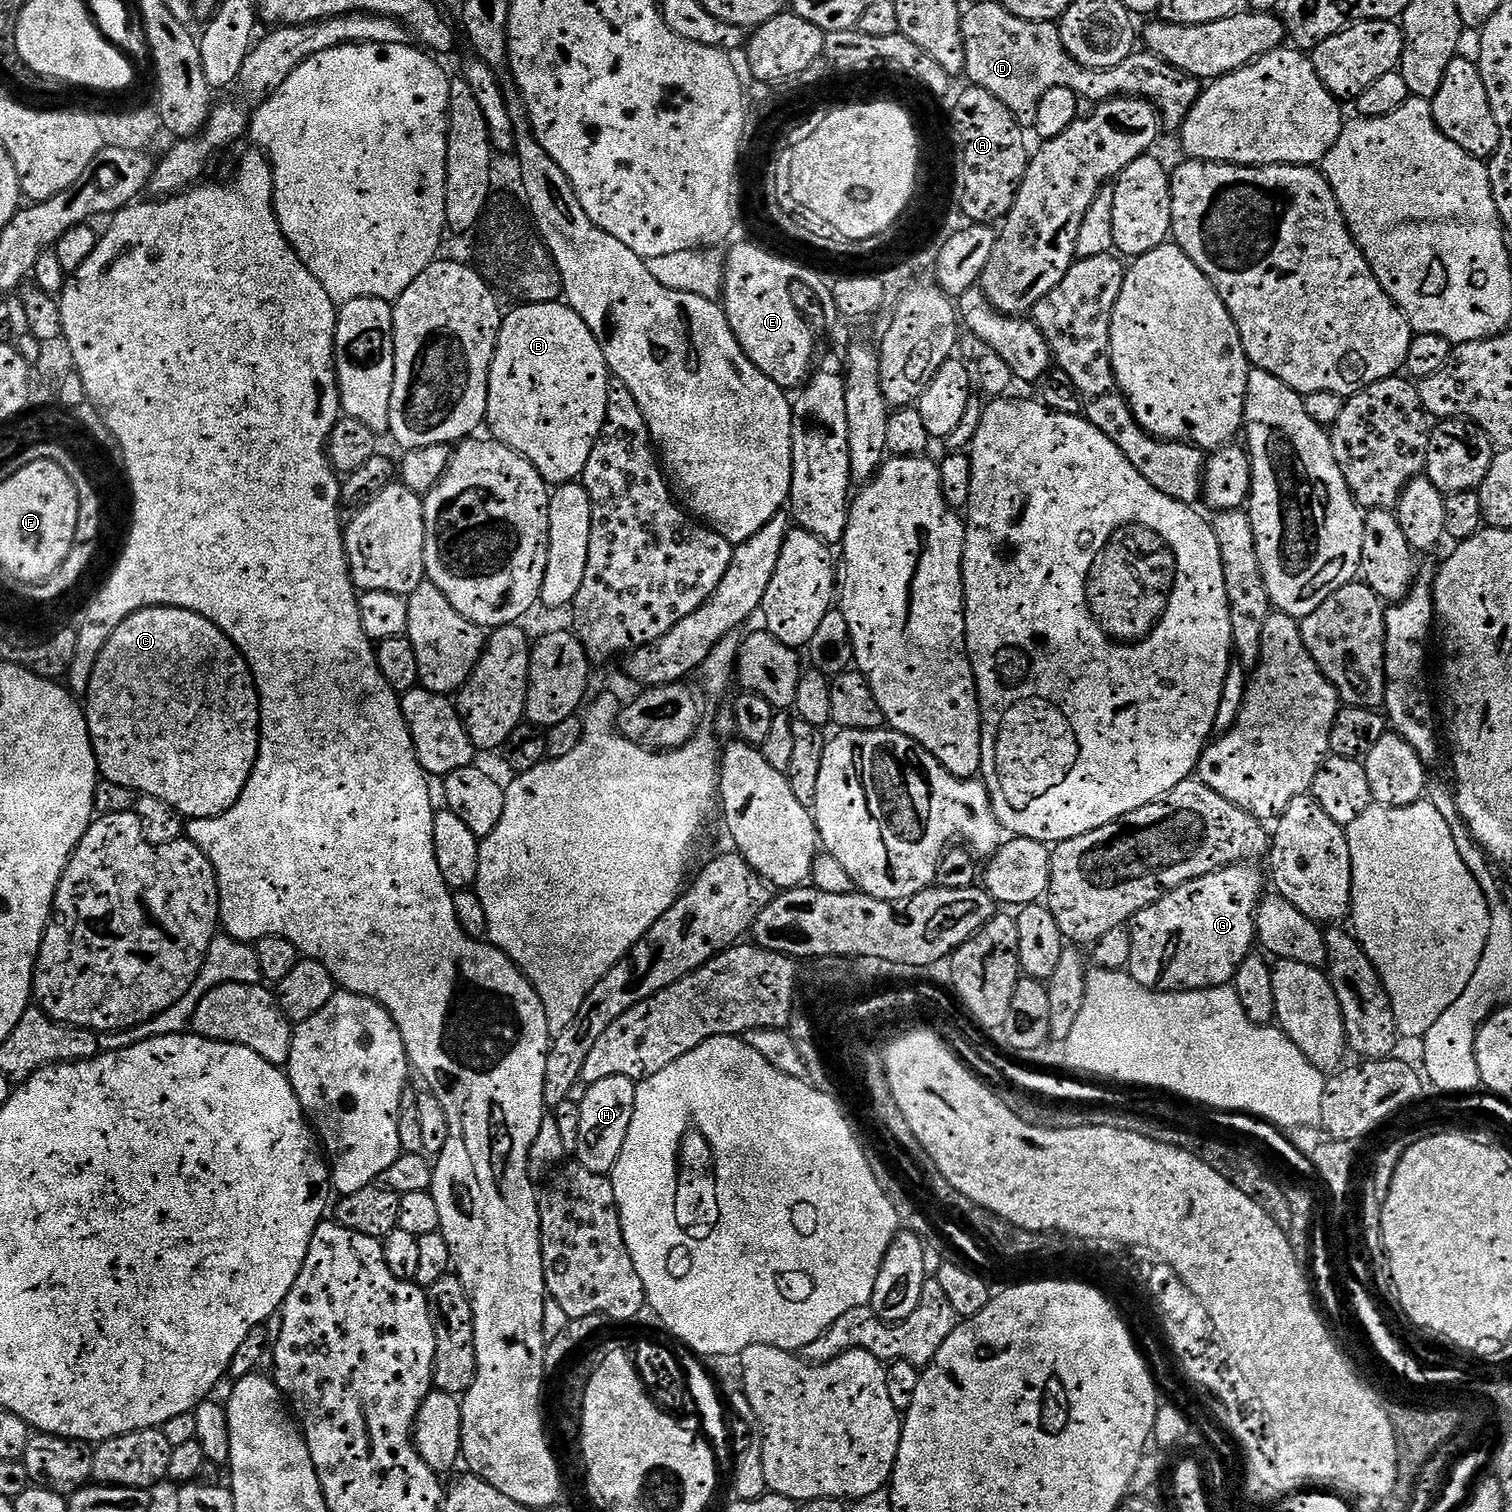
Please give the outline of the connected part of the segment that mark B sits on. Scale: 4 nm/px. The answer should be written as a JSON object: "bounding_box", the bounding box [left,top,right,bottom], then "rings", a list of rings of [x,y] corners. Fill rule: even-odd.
{"bounding_box":[486,302,610,486],"rings":[[[553,302],[550,304],[525,304],[521,303],[512,313],[503,317],[500,325],[500,337],[496,343],[496,353],[490,366],[490,378],[488,379],[488,415],[486,417],[486,428],[489,428],[491,439],[505,444],[511,452],[516,452],[522,458],[526,458],[538,470],[544,483],[549,486],[559,486],[579,481],[584,475],[584,467],[590,458],[590,454],[596,445],[596,439],[600,437],[601,430],[606,422],[606,402],[608,401],[608,381],[610,373],[608,363],[602,354],[602,346],[594,338],[594,334],[582,322],[579,314],[568,307],[564,302]]]}

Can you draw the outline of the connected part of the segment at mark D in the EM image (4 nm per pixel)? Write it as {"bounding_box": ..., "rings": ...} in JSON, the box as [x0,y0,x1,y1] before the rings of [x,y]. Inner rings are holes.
{"bounding_box":[960,2,1202,130],"rings":[[[999,2],[976,4],[973,8],[965,7],[960,18],[960,25],[962,26],[964,53],[966,54],[964,72],[972,79],[969,81],[975,87],[994,94],[994,98],[998,98],[998,102],[1002,102],[1018,118],[1035,117],[1038,102],[1042,98],[1042,94],[1046,94],[1046,90],[1065,88],[1066,90],[1074,90],[1076,96],[1083,98],[1087,103],[1089,100],[1089,105],[1092,106],[1103,104],[1104,101],[1115,98],[1146,100],[1159,112],[1163,127],[1176,130],[1183,124],[1202,91],[1201,81],[1197,80],[1196,77],[1178,70],[1174,65],[1166,63],[1165,60],[1159,60],[1147,50],[1133,51],[1132,55],[1126,58],[1126,62],[1118,62],[1118,66],[1113,68],[1084,68],[1062,46],[1060,30],[1055,23],[1046,20],[1018,18],[1014,14],[1010,14],[1010,10],[1003,8]]]}

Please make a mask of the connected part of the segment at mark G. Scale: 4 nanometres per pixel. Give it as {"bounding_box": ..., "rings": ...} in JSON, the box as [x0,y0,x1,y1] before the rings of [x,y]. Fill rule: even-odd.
{"bounding_box":[1127,863,1265,992],"rings":[[[1247,863],[1219,868],[1175,888],[1157,904],[1132,917],[1127,973],[1155,992],[1187,992],[1193,988],[1231,985],[1238,966],[1242,966],[1257,943],[1256,909],[1265,889],[1256,868],[1259,867]]]}

